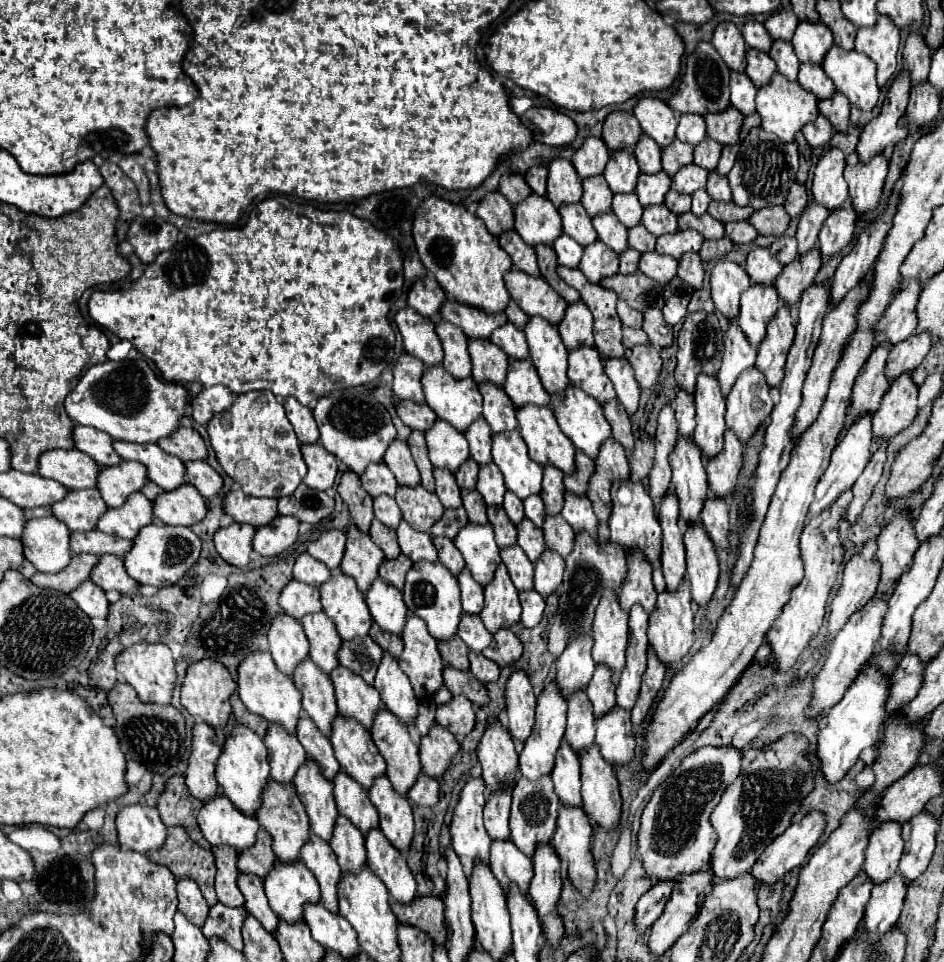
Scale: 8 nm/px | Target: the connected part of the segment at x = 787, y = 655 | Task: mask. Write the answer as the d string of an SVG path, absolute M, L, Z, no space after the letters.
M834 502L818 516L814 516L808 522L808 526L804 526L802 530L800 558L804 562L804 578L792 588L786 608L782 608L782 616L774 620L774 628L770 628L768 632L768 642L772 646L772 652L778 660L780 670L788 670L796 662L796 658L802 654L802 650L808 646L808 642L814 638L814 634L824 622L826 600L844 558L844 548L838 540L838 522L844 518L844 514L846 514L846 508Z

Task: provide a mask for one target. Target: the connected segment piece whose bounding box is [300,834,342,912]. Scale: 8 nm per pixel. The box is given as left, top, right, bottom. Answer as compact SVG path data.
M310 834L308 842L300 850L300 858L306 862L310 872L316 876L320 884L320 894L322 894L322 904L330 912L338 912L338 894L336 894L336 884L342 876L342 870L338 866L338 860L330 848L330 844L314 834Z

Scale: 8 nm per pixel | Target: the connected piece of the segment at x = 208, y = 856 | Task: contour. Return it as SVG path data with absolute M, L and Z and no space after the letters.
M172 828L166 836L166 844L160 850L148 852L146 856L156 864L168 866L176 880L192 878L200 886L208 906L214 906L218 902L214 892L214 854L194 844L184 828Z

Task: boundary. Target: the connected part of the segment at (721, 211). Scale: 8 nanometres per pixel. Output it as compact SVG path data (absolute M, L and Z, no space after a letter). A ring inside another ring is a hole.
M710 202L710 208L708 208L708 214L720 222L730 222L730 220L748 220L750 214L754 212L754 208L740 208L736 206L734 202Z

